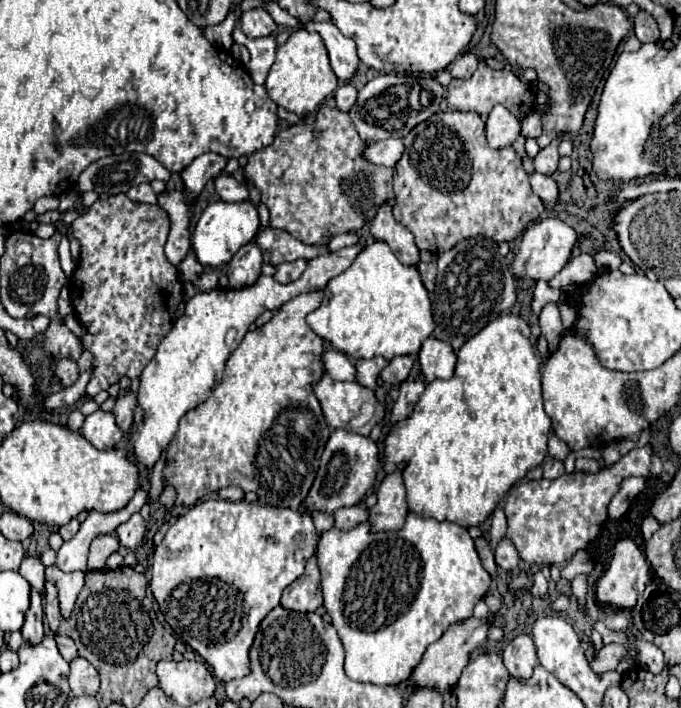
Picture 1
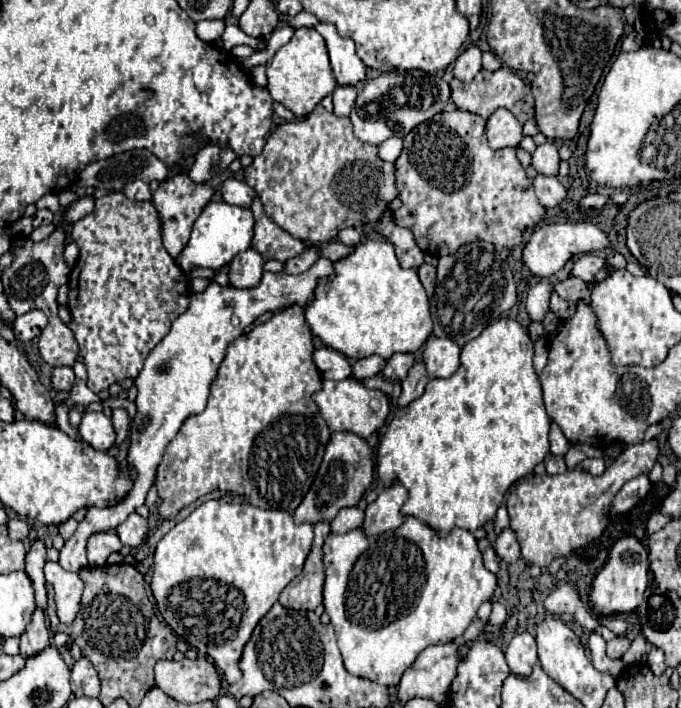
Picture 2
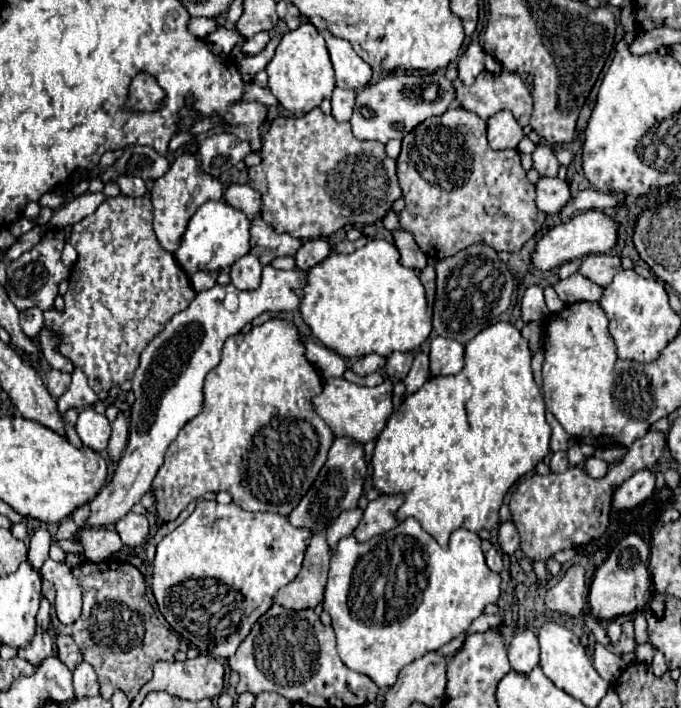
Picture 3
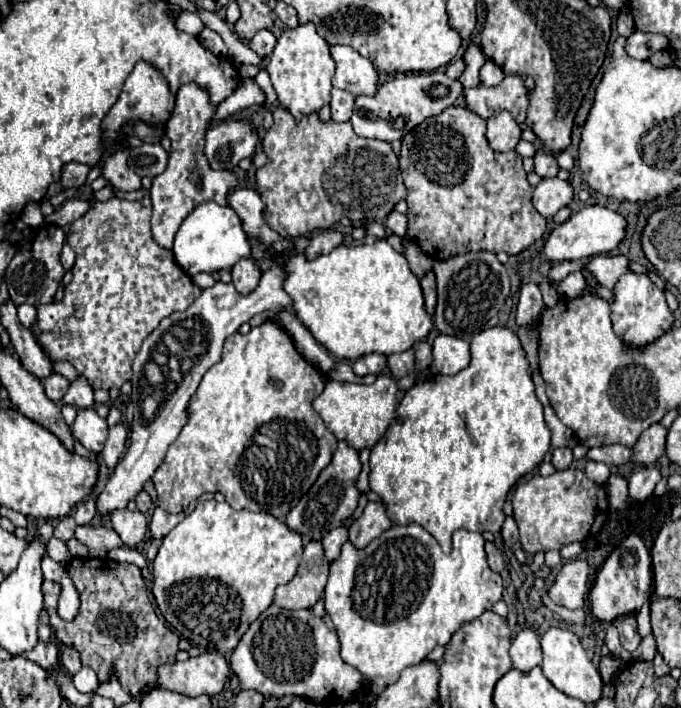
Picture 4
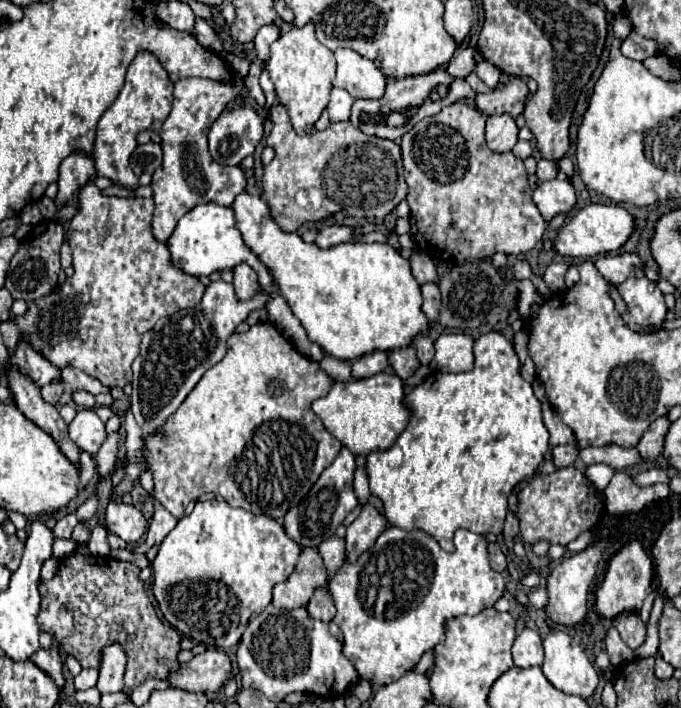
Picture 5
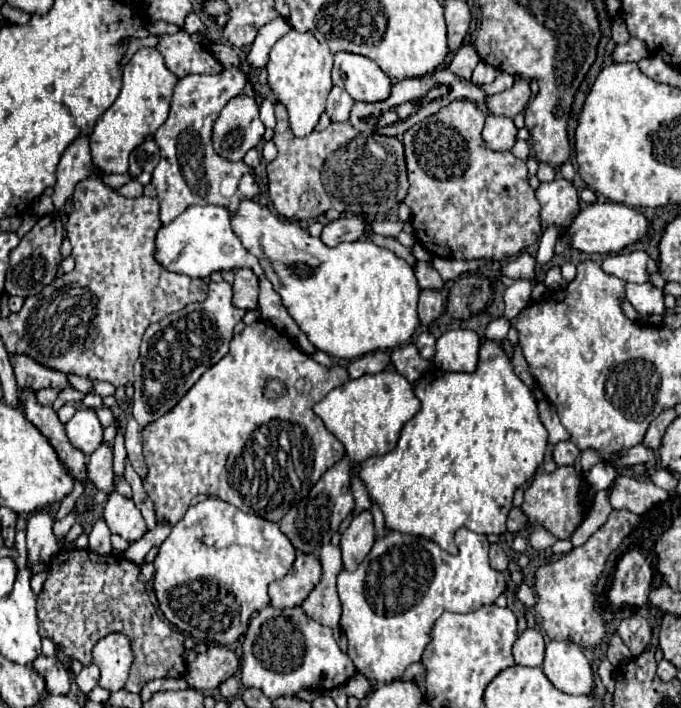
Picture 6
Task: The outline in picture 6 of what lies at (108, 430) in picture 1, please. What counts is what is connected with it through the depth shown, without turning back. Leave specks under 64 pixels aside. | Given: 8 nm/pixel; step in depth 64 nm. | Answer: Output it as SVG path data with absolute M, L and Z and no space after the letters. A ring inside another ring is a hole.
M80 408L72 420L66 422L66 436L74 448L90 456L102 444L102 426L92 408Z

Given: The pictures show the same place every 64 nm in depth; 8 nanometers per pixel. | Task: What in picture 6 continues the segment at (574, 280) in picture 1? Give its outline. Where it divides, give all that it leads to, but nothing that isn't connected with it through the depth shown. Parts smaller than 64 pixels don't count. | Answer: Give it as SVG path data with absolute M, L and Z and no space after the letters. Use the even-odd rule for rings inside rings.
M642 250L608 256L602 262L602 270L618 276L624 282L636 282L636 284L648 282L654 272L660 272L658 264Z

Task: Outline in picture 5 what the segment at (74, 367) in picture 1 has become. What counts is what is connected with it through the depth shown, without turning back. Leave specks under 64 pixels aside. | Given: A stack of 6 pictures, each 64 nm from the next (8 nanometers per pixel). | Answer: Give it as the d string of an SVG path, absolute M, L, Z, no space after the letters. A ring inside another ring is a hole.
M54 380L54 382L40 388L40 394L48 404L56 404L58 398L62 396L62 392L64 392L64 382L62 380Z

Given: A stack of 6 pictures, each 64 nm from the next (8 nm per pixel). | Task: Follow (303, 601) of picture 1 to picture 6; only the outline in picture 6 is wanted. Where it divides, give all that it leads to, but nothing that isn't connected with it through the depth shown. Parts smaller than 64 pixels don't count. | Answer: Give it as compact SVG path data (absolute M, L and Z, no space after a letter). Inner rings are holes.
M298 552L290 572L268 586L270 604L274 608L300 606L306 600L306 596L314 590L314 586L320 582L320 576L322 576L322 566L318 558L312 554Z

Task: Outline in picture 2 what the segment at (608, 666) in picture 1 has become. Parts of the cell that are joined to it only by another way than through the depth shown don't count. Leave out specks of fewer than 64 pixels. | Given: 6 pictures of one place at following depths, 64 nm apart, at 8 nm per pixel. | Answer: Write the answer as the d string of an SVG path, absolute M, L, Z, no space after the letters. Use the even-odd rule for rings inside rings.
M614 638L614 640L608 642L608 656L610 658L620 658L628 648L630 648L628 638Z

